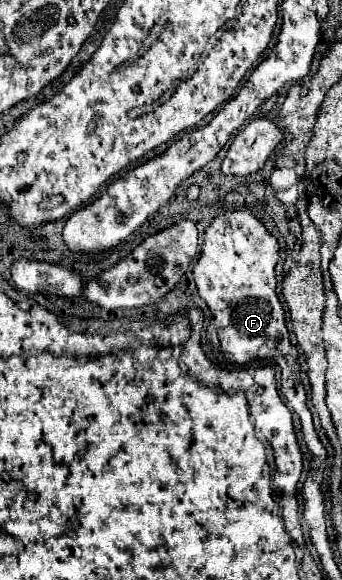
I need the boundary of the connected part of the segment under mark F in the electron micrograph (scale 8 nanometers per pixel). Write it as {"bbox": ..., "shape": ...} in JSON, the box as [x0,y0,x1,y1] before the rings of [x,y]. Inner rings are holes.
{"bbox":[192,209,312,429],"shape":[[[248,209],[224,213],[224,215],[214,217],[214,221],[208,225],[208,229],[204,233],[204,243],[200,249],[200,259],[194,265],[192,273],[194,273],[194,283],[198,287],[198,293],[208,303],[208,309],[212,313],[210,329],[216,333],[222,351],[228,353],[230,359],[236,363],[236,347],[260,347],[258,357],[268,363],[278,363],[278,367],[280,367],[280,375],[282,375],[280,385],[282,385],[282,393],[286,397],[288,407],[300,415],[302,427],[310,425],[308,429],[312,429],[312,413],[306,405],[308,395],[306,395],[306,389],[304,389],[304,383],[300,377],[298,349],[290,343],[286,321],[284,321],[284,309],[276,295],[274,267],[280,257],[278,251],[280,251],[280,245],[278,245],[276,237],[272,233],[268,233],[268,229]]]}

